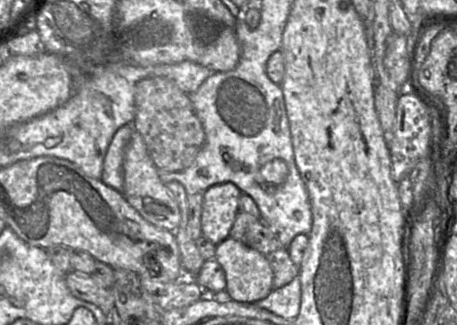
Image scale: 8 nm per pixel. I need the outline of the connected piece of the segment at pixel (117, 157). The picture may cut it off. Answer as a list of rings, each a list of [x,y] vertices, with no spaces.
[[[132,123],[118,129],[109,144],[103,162],[101,181],[120,193],[122,193],[124,185],[123,160],[125,148],[134,131]]]

